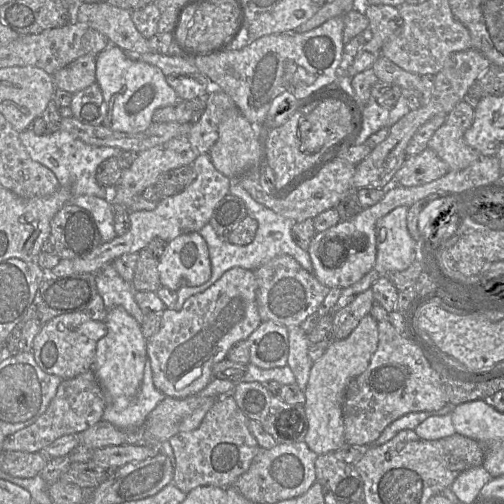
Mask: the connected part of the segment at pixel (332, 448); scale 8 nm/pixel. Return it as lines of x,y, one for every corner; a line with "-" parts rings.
369,313
347,338
330,342
322,357
313,363
305,389
308,430
304,441
317,455
334,453
346,443
342,416
345,391
350,382
368,368
378,342
378,321

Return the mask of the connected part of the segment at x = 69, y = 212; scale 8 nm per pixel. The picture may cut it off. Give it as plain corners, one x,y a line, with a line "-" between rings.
71,202
66,203
53,217
49,239
55,246
56,255
69,260
84,257
103,243
93,215

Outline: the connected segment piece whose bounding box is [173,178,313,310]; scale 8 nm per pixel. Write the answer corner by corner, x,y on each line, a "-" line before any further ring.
238,178
231,179
231,185
229,193
239,197
245,203
247,209
247,215
254,218
258,222
258,229
254,240
248,245
234,245
227,240
221,239
211,226
207,223
202,229
200,229
200,235
205,239
211,262
211,276
207,282
199,286
183,286
177,290
178,300
173,307
175,310
181,310
186,300
192,295
201,293
212,286
221,276
231,268
240,267
247,270
254,271
261,265
267,263
271,259
280,255
289,255
293,257
306,271
313,273
313,266
309,253
300,248
292,238
292,226
294,221
285,218
271,209
256,202
249,193
238,183

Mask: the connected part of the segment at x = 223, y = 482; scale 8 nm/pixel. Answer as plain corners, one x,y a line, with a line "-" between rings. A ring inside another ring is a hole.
232,394
218,397
197,429
178,432
168,441
175,456
173,483
185,494
200,486
231,487
249,469
260,449
256,438
249,430
248,421
249,418
239,408

